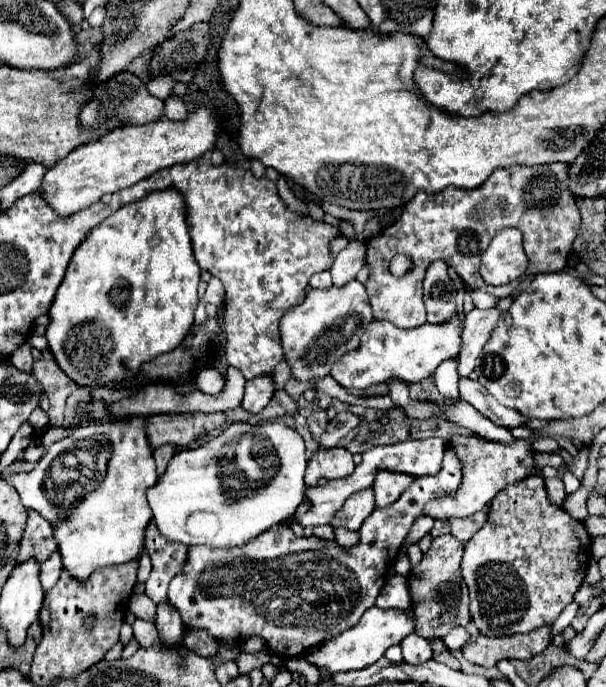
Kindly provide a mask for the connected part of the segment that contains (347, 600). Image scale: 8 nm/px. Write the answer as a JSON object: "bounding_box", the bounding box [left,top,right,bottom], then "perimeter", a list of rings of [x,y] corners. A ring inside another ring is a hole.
{"bounding_box":[169,447,461,659],"perimeter":[[[449,447],[445,451],[443,469],[439,475],[433,477],[419,477],[403,491],[403,495],[383,507],[375,509],[365,523],[361,525],[361,541],[355,547],[341,547],[337,541],[325,541],[317,537],[295,537],[291,527],[285,523],[277,523],[259,539],[251,539],[243,547],[229,547],[229,549],[209,549],[209,547],[191,547],[187,565],[183,573],[179,573],[169,585],[169,601],[179,611],[187,629],[207,629],[219,641],[237,641],[243,643],[245,639],[259,635],[267,641],[269,651],[279,655],[281,659],[301,657],[313,645],[319,645],[341,631],[347,631],[359,623],[361,615],[375,605],[375,599],[385,583],[389,557],[395,561],[399,549],[413,525],[413,521],[423,515],[423,505],[431,499],[453,495],[461,483],[461,463],[455,451]]]}

